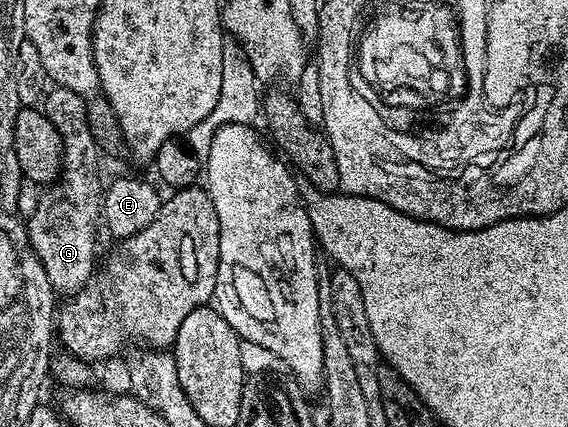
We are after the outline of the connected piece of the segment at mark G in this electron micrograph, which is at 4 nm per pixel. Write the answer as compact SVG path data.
M53 87L42 101L42 111L50 122L54 122L62 138L64 162L58 183L45 191L49 192L41 198L32 217L27 217L28 243L42 262L52 289L61 297L71 298L89 287L91 280L88 279L96 268L96 240L92 237L92 227L98 224L102 212L102 183L96 177L102 153L90 132L85 97L69 88Z

